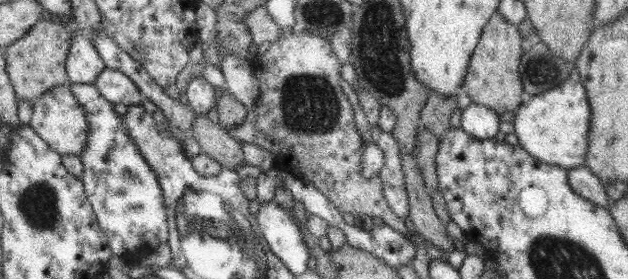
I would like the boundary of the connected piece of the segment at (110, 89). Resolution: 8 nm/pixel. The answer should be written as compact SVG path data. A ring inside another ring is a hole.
M104 68L93 83L110 103L122 105L141 105L143 95L136 84L121 71Z

